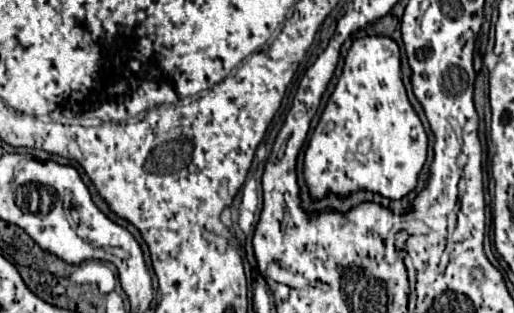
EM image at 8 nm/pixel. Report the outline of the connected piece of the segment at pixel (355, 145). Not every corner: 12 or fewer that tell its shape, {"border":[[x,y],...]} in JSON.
{"border":[[389,35],[355,39],[305,149],[313,201],[401,201],[427,161]]}

